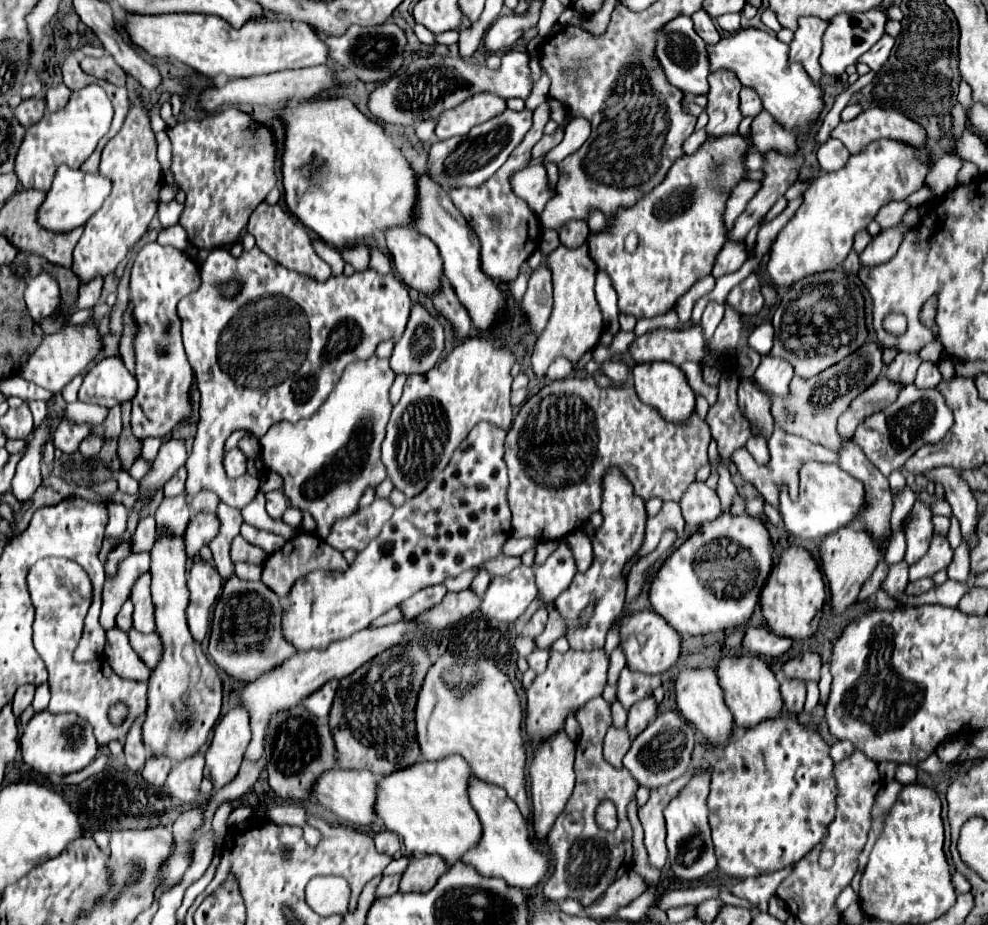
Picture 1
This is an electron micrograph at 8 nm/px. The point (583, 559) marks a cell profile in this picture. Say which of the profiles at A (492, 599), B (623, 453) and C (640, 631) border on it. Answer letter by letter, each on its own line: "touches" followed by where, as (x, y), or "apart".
A: apart
B: touches (571, 533)
C: apart

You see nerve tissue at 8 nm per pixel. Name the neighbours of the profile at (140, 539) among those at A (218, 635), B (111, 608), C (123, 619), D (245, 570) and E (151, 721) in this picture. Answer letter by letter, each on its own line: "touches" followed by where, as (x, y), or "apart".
A: apart
B: touches (139, 551)
C: apart
D: apart
E: touches (154, 542)

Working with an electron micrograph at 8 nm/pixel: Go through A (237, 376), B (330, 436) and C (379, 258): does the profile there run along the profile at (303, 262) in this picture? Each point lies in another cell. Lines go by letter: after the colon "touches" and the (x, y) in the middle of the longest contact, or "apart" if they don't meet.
A: touches (290, 268)
B: apart
C: apart

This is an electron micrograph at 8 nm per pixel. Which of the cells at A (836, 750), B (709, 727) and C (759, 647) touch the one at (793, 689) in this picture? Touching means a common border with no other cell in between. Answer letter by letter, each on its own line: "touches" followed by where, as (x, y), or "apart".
A: apart
B: apart
C: apart

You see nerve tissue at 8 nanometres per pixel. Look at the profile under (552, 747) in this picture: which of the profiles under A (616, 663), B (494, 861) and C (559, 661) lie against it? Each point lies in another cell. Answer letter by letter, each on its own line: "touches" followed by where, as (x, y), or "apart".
A: apart
B: touches (532, 834)
C: touches (549, 738)

